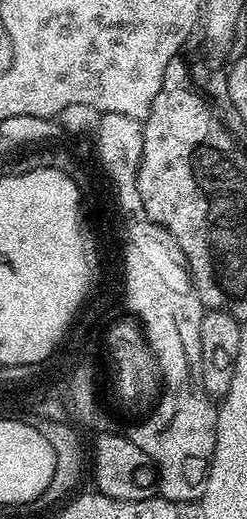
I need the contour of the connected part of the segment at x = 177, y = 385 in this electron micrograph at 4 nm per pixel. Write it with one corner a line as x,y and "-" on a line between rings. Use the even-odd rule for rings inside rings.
150,219
142,220
143,221
135,221
132,225
127,225
125,229
125,232
131,237
127,257
128,289
130,289
130,297
145,297
145,319
147,319
145,325
149,325
149,329
151,329
147,339
153,339
151,346
153,347
155,357
163,363
161,368
164,369
164,374
167,377
168,388
166,401
163,401
162,409
159,409
159,412
155,414
154,420
130,430
129,436
133,443
137,443
137,447
141,447
141,451
147,453
153,465
155,461
156,466
154,465
154,468
157,470
157,489
165,500
172,503
180,503
179,501
198,502
200,498
202,498
205,487
207,486
207,473
211,470
211,457
215,454
215,444
217,443
217,419
219,418
216,402
208,397
202,384
197,380
196,363
201,362
201,323
203,322
205,307
199,302
199,294
195,291
195,283
191,280
191,274
184,262
183,252
177,241
173,239
168,240
169,234
165,227
161,227
158,223

